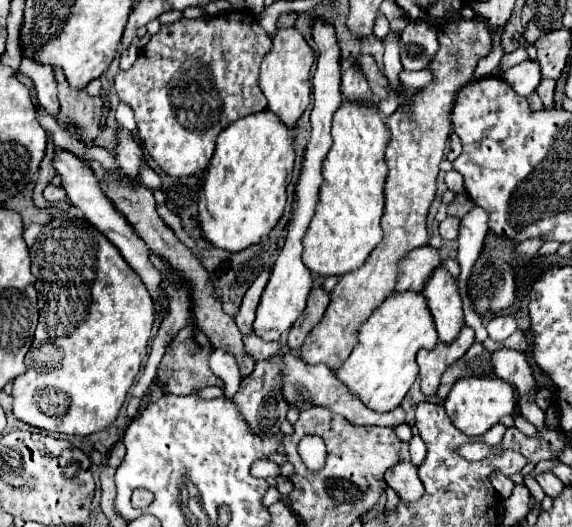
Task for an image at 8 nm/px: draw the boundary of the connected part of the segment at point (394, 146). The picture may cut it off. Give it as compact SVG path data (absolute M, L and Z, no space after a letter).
M463 19L463 23L453 23L451 27L441 27L439 29L439 43L441 49L435 55L435 59L431 61L433 73L435 73L435 83L431 83L431 87L421 89L419 93L413 95L413 103L411 105L401 105L391 117L385 119L389 131L391 131L391 141L387 145L387 167L389 167L389 175L387 175L387 183L385 183L385 215L381 219L381 227L383 227L383 241L373 249L371 257L365 261L365 265L357 271L345 273L339 283L335 285L335 289L331 291L331 303L325 311L325 317L321 319L321 323L307 335L303 347L301 347L301 361L307 365L317 365L323 363L327 365L331 371L337 371L343 361L351 355L353 347L359 341L359 327L373 315L373 311L395 291L395 283L399 277L399 261L411 253L417 247L423 247L429 243L429 233L427 233L427 215L429 215L429 207L435 199L435 191L437 191L437 175L439 175L439 163L443 161L445 155L445 145L451 133L451 111L453 111L453 103L457 93L471 83L473 79L473 71L477 67L477 61L481 57L485 57L491 49L493 49L493 41L491 35L487 31L487 27L483 27L483 23L475 23L471 19Z

